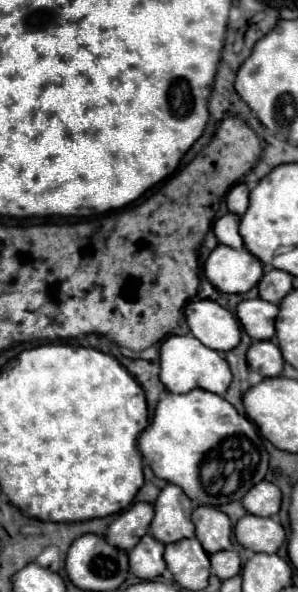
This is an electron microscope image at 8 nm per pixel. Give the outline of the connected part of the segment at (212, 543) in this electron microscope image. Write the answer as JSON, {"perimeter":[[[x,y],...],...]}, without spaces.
{"perimeter":[[[197,507],[193,511],[193,523],[197,539],[209,555],[231,549],[231,521],[223,511],[217,507]]]}

